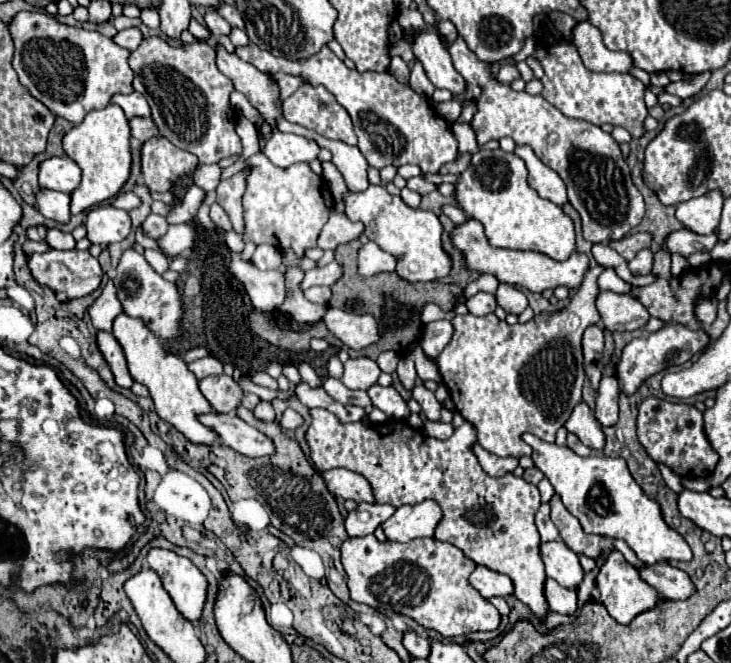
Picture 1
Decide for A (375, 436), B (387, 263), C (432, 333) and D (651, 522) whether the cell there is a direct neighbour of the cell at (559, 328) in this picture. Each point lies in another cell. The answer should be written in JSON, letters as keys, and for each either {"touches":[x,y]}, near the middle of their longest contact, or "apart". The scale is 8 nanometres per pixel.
{"A":{"touches":[474,427]},"B":"apart","C":{"touches":[448,342]},"D":{"touches":[535,436]}}

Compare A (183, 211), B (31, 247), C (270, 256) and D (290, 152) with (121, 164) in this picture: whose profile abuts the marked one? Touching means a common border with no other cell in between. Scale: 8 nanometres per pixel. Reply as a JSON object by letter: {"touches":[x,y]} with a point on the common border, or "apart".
{"A":"apart","B":"apart","C":"apart","D":"apart"}

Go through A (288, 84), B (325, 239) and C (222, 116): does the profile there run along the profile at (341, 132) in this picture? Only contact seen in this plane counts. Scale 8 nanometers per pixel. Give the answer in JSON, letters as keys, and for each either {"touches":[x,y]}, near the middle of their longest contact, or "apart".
{"A":{"touches":[293,91]},"B":"apart","C":"apart"}

